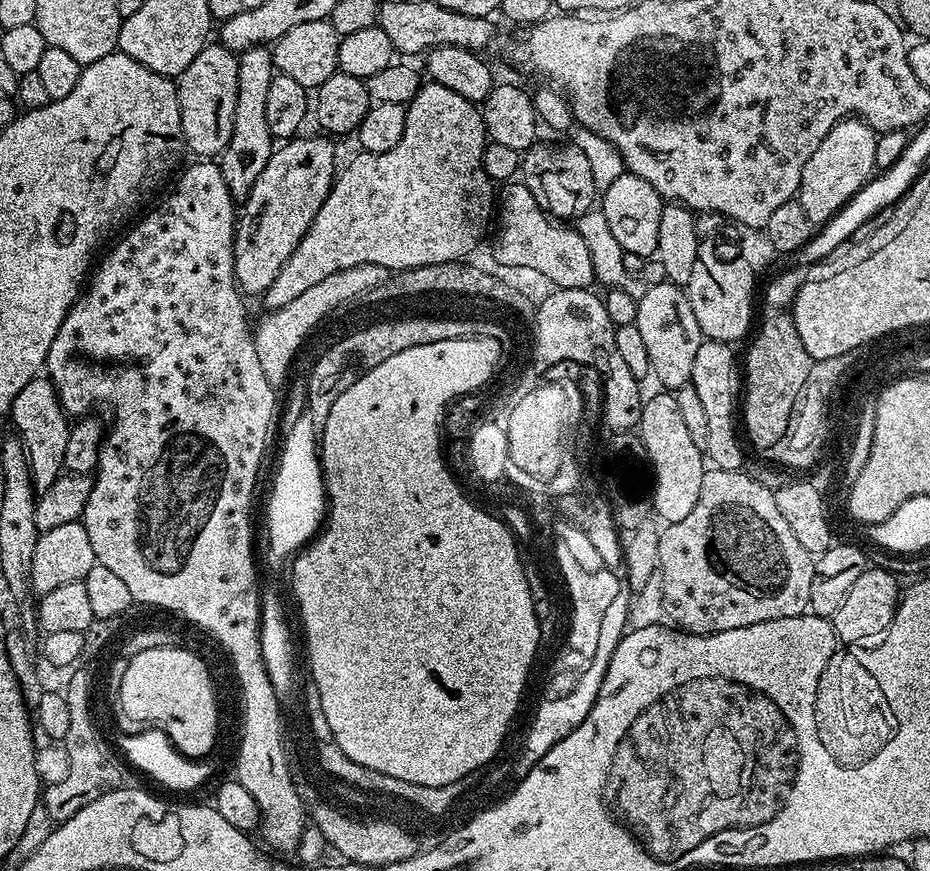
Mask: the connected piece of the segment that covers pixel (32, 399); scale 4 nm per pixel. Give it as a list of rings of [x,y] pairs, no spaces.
[[[37,378],[31,380],[26,386],[22,386],[22,390],[18,390],[12,403],[11,418],[13,426],[16,427],[15,435],[28,458],[32,485],[35,491],[41,494],[62,475],[66,458],[66,442],[70,431],[69,417],[60,405],[60,398],[56,395],[51,380]]]

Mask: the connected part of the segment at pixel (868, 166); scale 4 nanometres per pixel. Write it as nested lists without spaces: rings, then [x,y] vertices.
[[[859,118],[839,120],[822,138],[818,150],[810,154],[806,166],[802,166],[802,182],[798,199],[806,218],[814,226],[823,226],[872,179],[876,163],[874,146],[877,133],[872,127]]]

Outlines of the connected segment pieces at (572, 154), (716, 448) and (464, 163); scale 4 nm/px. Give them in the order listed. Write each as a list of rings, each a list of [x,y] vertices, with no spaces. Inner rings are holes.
[[[543,142],[534,144],[522,154],[520,174],[523,183],[532,192],[537,202],[553,217],[570,216],[578,206],[580,208],[578,211],[582,212],[592,206],[590,204],[596,194],[596,183],[586,154],[578,150],[575,144],[568,144],[568,146],[543,144]],[[582,189],[584,189],[582,193],[574,192]]]
[[[701,339],[698,354],[694,354],[694,370],[690,382],[694,390],[698,390],[698,398],[706,410],[707,437],[703,451],[707,459],[717,468],[739,472],[745,467],[746,454],[742,432],[738,427],[738,405],[742,400],[742,364],[738,356],[736,360],[734,349],[732,344],[724,344],[720,340]]]
[[[431,82],[421,83],[416,96],[407,103],[406,107],[408,113],[406,114],[406,130],[402,134],[402,142],[398,142],[398,146],[394,146],[394,150],[386,150],[386,154],[374,154],[363,150],[356,152],[343,165],[345,166],[344,173],[341,171],[332,181],[331,192],[322,202],[312,224],[305,230],[304,236],[298,242],[297,248],[290,254],[289,260],[282,266],[280,273],[270,283],[269,288],[263,292],[262,301],[266,307],[270,308],[269,310],[277,310],[286,306],[287,303],[293,302],[298,295],[305,293],[316,283],[322,282],[328,275],[347,268],[349,265],[379,264],[389,270],[424,267],[427,264],[444,263],[447,260],[467,257],[468,253],[483,241],[480,239],[483,238],[484,231],[488,228],[488,219],[491,221],[494,216],[494,184],[493,181],[489,180],[482,162],[486,133],[481,109],[466,98],[462,98],[462,94],[454,94],[454,90],[446,90],[446,86]]]

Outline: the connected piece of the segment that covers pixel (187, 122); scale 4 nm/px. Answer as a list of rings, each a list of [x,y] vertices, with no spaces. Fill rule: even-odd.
[[[209,42],[178,77],[180,121],[184,144],[200,158],[219,157],[234,130],[234,102],[238,100],[240,61],[237,53],[219,42]]]

